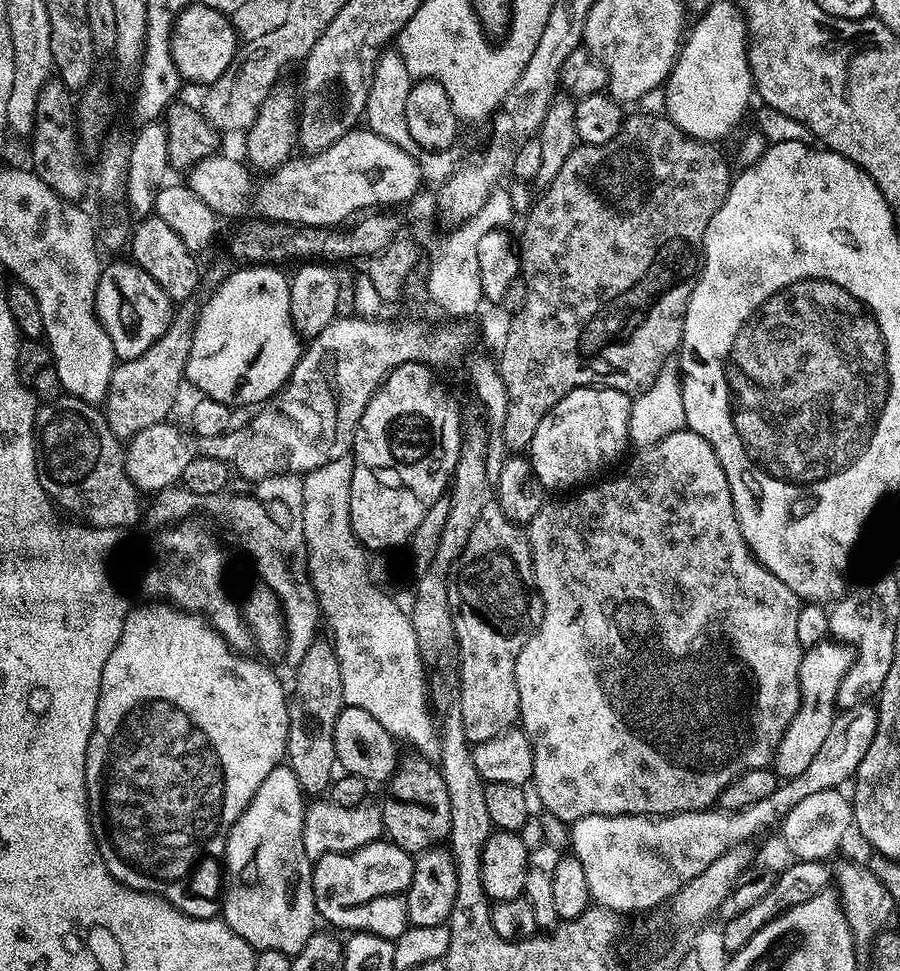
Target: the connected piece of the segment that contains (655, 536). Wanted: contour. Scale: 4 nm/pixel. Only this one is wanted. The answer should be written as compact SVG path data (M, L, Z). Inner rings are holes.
M685 430L675 432L662 442L658 442L653 448L645 448L635 453L637 456L628 464L628 469L621 476L616 476L613 480L601 479L599 482L589 483L579 490L573 491L565 500L549 499L538 510L538 514L532 519L531 524L527 525L526 535L528 538L528 549L532 556L531 575L534 577L534 588L538 593L538 600L544 603L544 617L539 617L531 636L524 642L524 648L518 654L516 663L516 685L518 686L518 698L520 699L520 718L519 723L523 731L527 732L529 740L532 741L532 779L531 783L536 784L536 796L540 799L540 804L545 813L554 815L563 822L575 822L587 816L620 816L632 813L644 814L648 808L664 808L660 810L675 810L676 812L702 812L711 809L719 801L721 794L727 784L737 780L745 772L753 772L755 768L767 768L773 763L776 747L782 738L782 734L790 726L794 714L800 705L800 657L802 649L798 642L798 614L802 607L799 596L795 596L777 576L764 567L759 560L753 556L748 549L746 538L740 529L740 523L734 510L734 498L730 490L728 472L722 470L722 462L718 462L718 454L698 433Z

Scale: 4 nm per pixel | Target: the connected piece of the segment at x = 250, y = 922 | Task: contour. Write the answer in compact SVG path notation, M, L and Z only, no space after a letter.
M277 766L266 774L254 798L244 807L243 814L228 831L228 845L224 851L226 887L222 897L222 919L252 945L253 949L278 950L295 954L302 951L312 934L317 931L316 907L318 901L312 889L313 861L304 849L304 809L306 794L294 770Z

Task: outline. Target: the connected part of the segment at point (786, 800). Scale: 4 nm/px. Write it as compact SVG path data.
M861 705L855 709L844 722L841 721L842 735L839 736L838 742L831 741L825 744L823 750L815 756L815 760L810 762L802 775L789 777L786 781L779 783L775 790L775 795L780 796L779 813L784 815L791 809L802 802L803 799L810 797L812 794L821 793L826 789L839 789L843 787L844 782L849 783L857 766L861 764L862 758L865 757L866 750L869 749L870 742L876 737L877 732L877 712L875 705Z

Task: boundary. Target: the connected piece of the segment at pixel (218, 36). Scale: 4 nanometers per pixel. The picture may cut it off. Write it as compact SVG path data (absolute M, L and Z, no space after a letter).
M203 2L189 3L180 11L172 25L172 57L174 66L180 71L181 81L202 86L212 85L220 78L238 49L238 37L232 21L225 13L206 6Z

